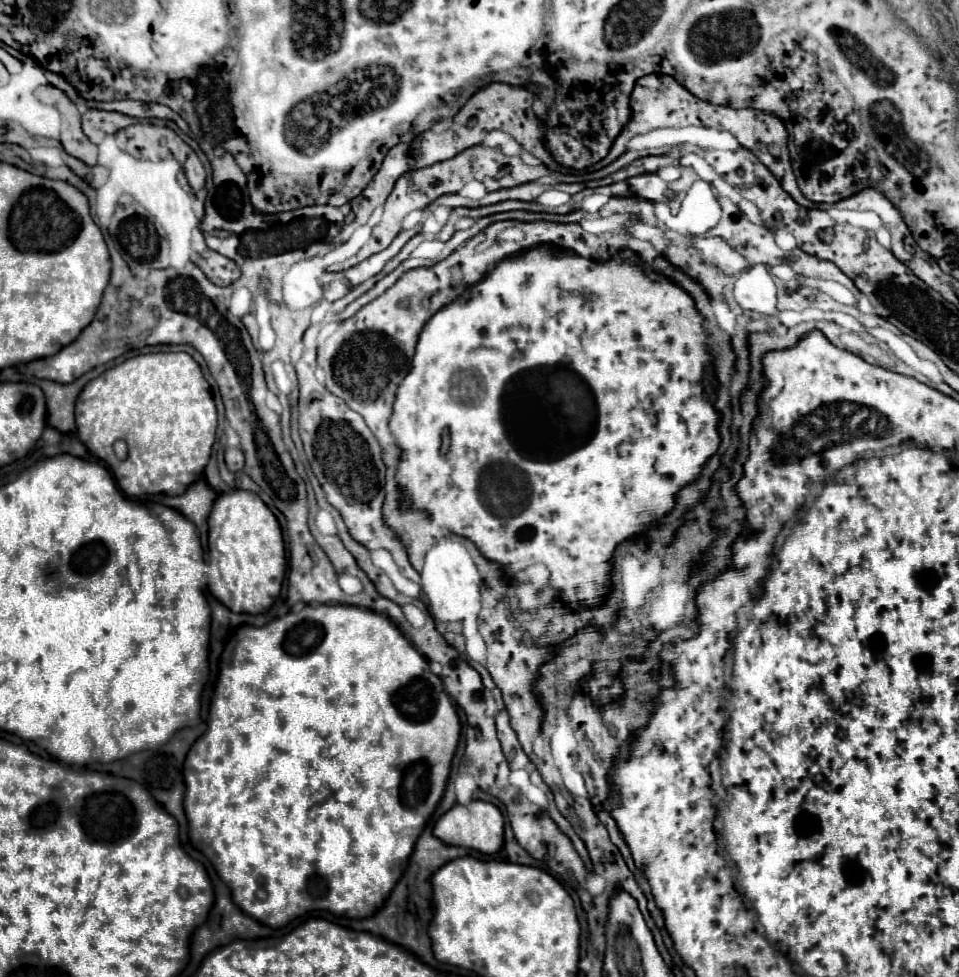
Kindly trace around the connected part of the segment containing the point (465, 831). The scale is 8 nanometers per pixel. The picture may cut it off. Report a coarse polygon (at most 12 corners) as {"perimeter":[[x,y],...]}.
{"perimeter":[[487,801],[455,803],[433,827],[447,845],[495,853],[503,815]]}

